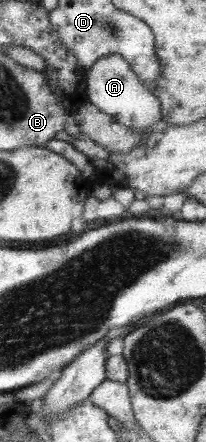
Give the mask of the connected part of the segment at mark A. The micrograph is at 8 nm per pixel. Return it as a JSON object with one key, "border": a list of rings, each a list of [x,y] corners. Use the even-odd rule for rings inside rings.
{"border":[[[108,54],[98,58],[96,64],[87,72],[88,96],[90,103],[95,104],[106,114],[114,115],[118,123],[134,127],[147,135],[146,128],[163,120],[161,99],[151,90],[150,84],[142,82],[142,78],[132,70],[132,64],[120,54]]]}

